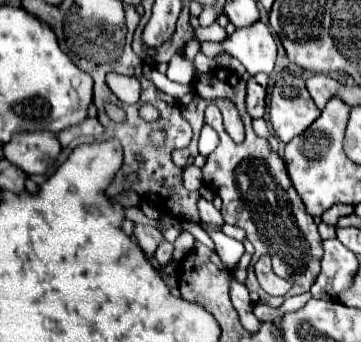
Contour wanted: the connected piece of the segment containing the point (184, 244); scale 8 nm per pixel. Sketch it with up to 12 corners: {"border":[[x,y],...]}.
{"border":[[183,231],[174,243],[173,261],[193,247],[193,235]]}

